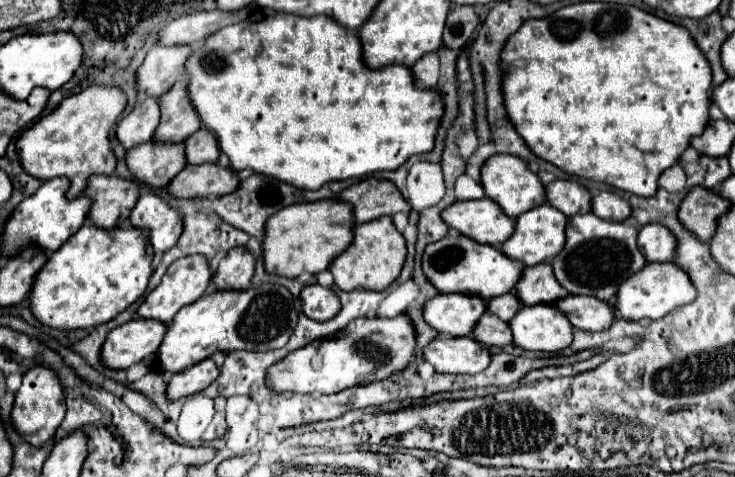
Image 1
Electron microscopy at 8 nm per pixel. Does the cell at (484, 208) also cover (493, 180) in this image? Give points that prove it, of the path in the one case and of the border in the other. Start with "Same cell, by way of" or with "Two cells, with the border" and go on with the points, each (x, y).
Two cells, with the border (485, 196), (488, 199), (492, 199), (494, 203), (497, 203), (499, 208), (510, 219), (515, 220)

